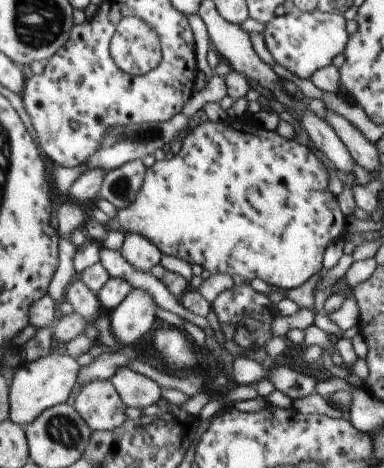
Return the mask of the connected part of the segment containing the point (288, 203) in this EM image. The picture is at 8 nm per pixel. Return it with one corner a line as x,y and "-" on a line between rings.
198,117
196,123
192,124
184,139
181,140
181,148
172,155
170,159
162,161
155,160
151,167
146,168
144,179
140,189
134,195
134,201
122,209
116,209
116,213
112,217
108,217
108,221
104,223
106,229
120,231
123,235
128,233
138,233
138,235
146,235
146,239
150,243
154,243
154,247
161,254
179,257
189,264
194,263
200,267
213,273
223,273
236,281
246,281
258,277
270,287
276,289
292,289
300,287
302,283
308,281
312,275
316,275
322,270
322,255
329,245
336,239
341,240
346,233
346,217
338,207
338,199
328,188
328,175
326,169
304,145
295,140
284,139
276,135
267,128
263,129
261,124
249,118
246,128
232,127
228,123
211,122
208,119

